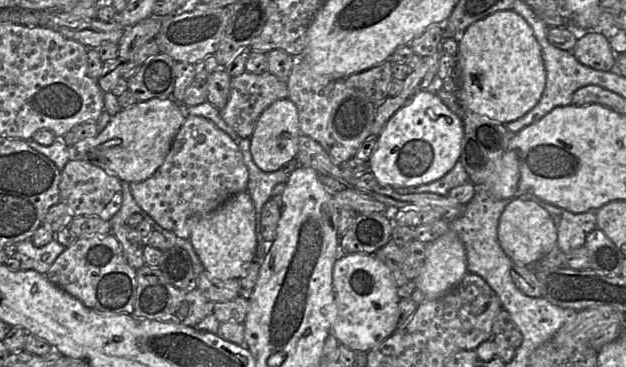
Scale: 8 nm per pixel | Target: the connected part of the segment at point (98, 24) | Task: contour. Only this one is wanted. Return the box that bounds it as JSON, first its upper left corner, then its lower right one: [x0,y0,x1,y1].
[43,19,124,49]

